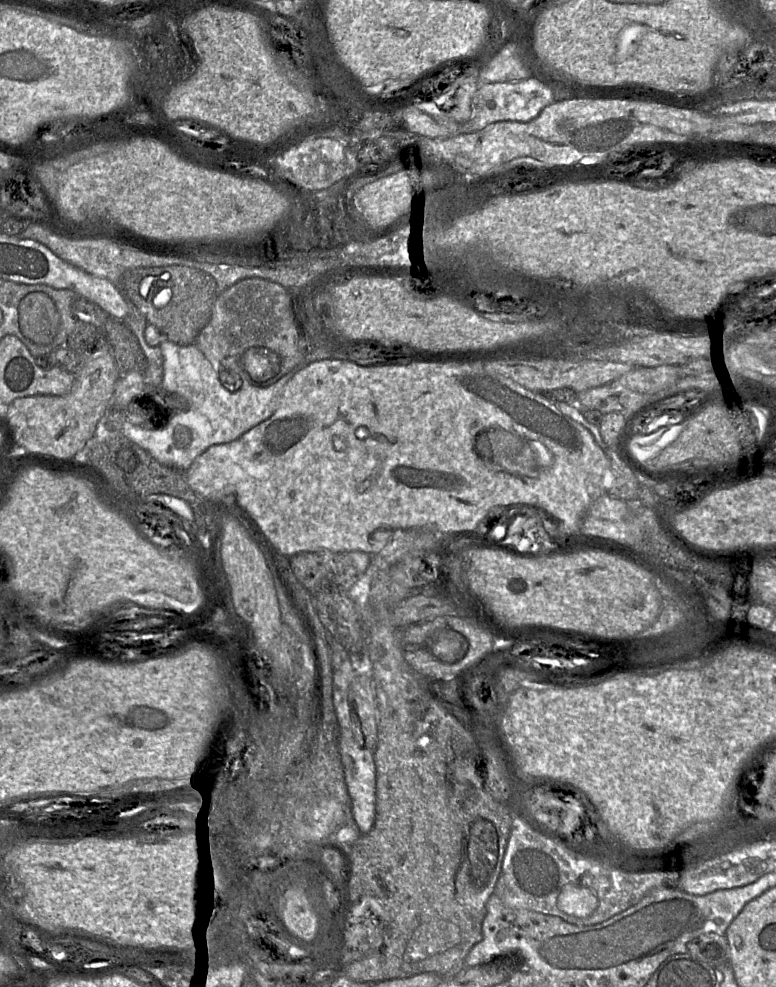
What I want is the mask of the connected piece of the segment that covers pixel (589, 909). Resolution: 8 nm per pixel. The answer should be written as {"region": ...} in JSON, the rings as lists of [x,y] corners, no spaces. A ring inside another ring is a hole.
{"region":[[[568,884],[560,891],[557,906],[566,914],[585,918],[597,908],[598,898],[590,888]]]}

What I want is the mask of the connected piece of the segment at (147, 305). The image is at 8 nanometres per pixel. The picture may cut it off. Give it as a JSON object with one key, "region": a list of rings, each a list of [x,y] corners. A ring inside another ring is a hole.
{"region":[[[181,265],[128,269],[121,275],[119,291],[127,304],[129,299],[148,324],[155,325],[166,334],[167,340],[181,346],[186,346],[206,326],[211,316],[213,304],[217,299],[217,283],[211,275]]]}

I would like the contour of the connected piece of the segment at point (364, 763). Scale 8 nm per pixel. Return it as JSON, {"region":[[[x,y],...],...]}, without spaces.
{"region":[[[351,728],[341,734],[339,751],[355,823],[361,834],[367,834],[374,826],[376,813],[374,753],[357,743]]]}

